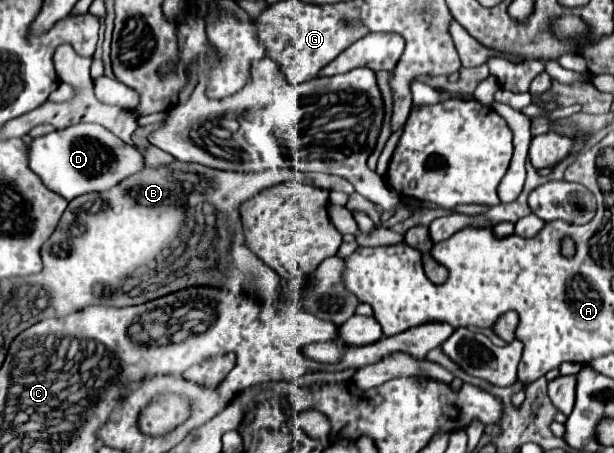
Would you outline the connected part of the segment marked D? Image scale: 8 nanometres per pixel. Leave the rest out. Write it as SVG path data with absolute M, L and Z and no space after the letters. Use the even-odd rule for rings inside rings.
M80 123L32 139L28 145L28 167L48 189L62 195L66 201L72 201L84 193L106 191L128 175L138 173L144 167L144 155L140 149L132 149L122 143L102 125Z

